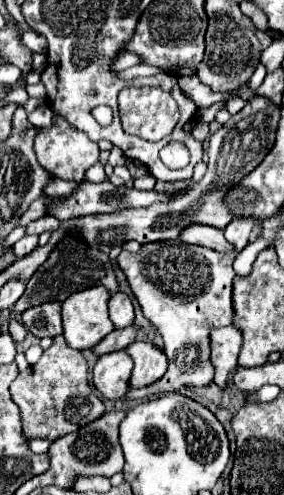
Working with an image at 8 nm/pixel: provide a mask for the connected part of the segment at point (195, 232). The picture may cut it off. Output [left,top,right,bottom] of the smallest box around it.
[179,225,231,251]

